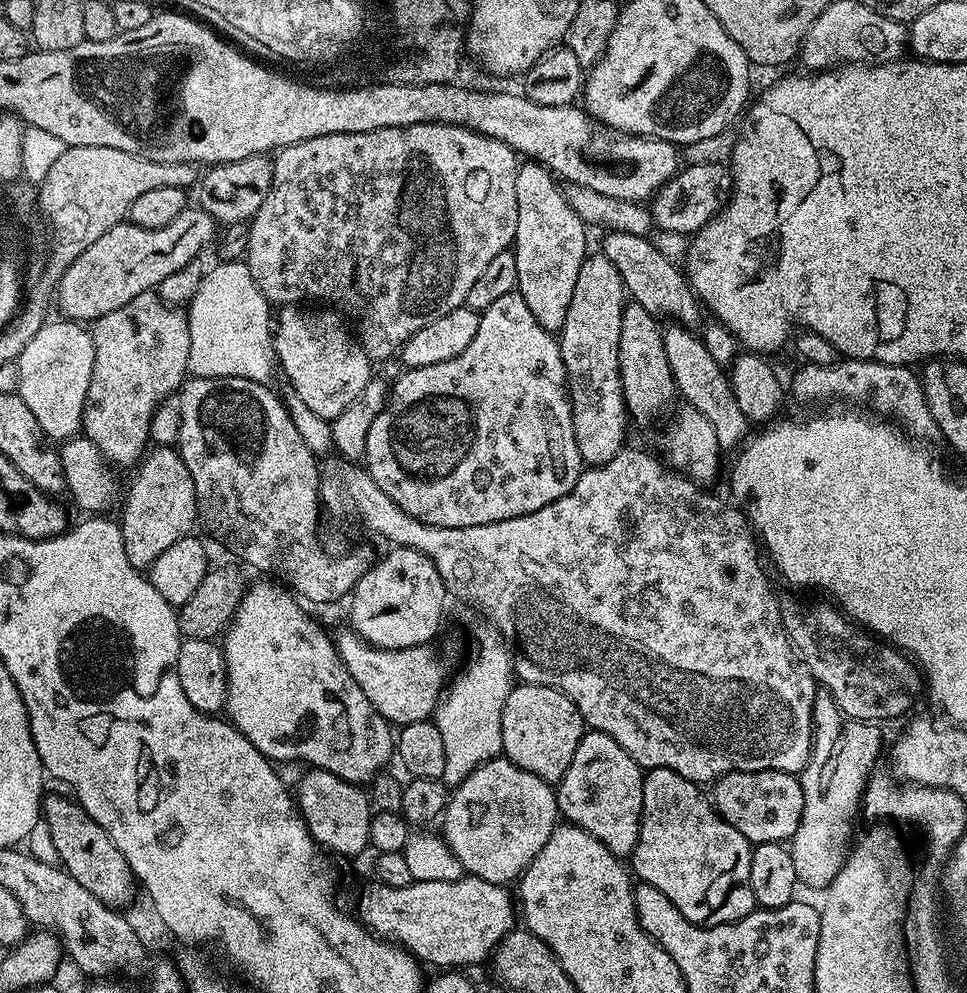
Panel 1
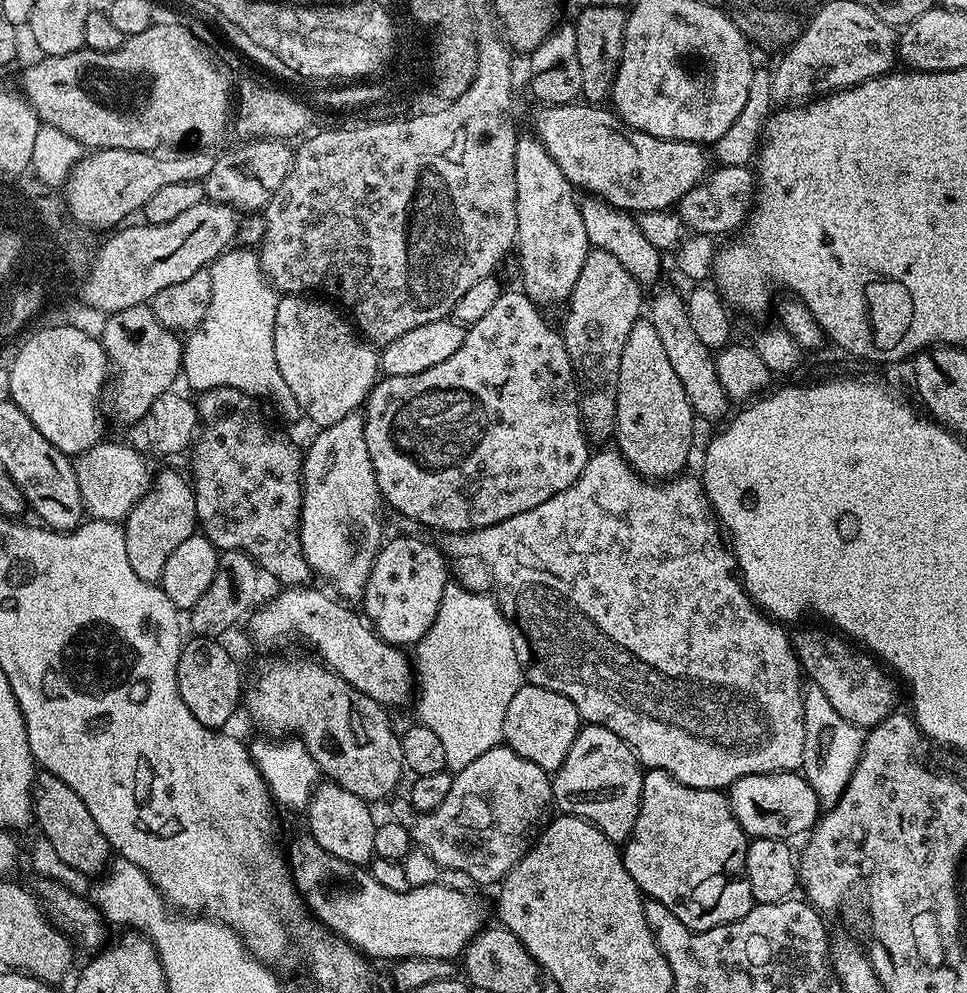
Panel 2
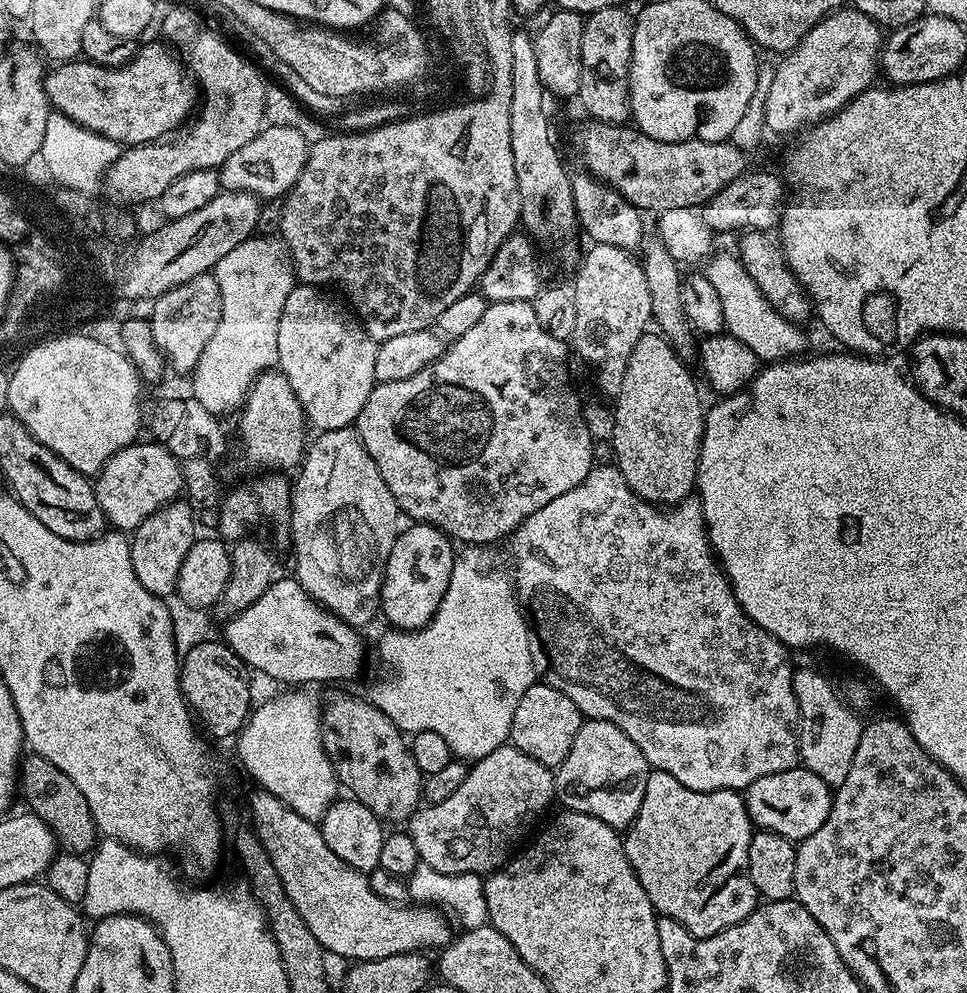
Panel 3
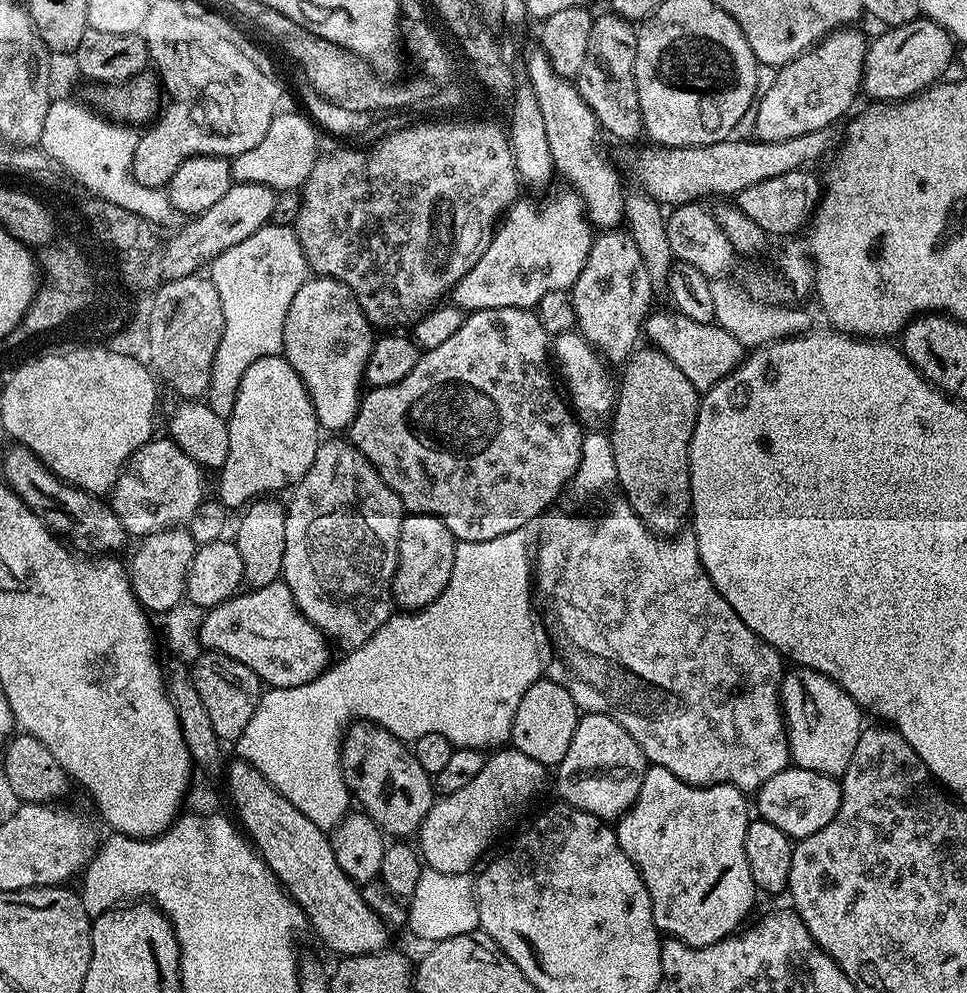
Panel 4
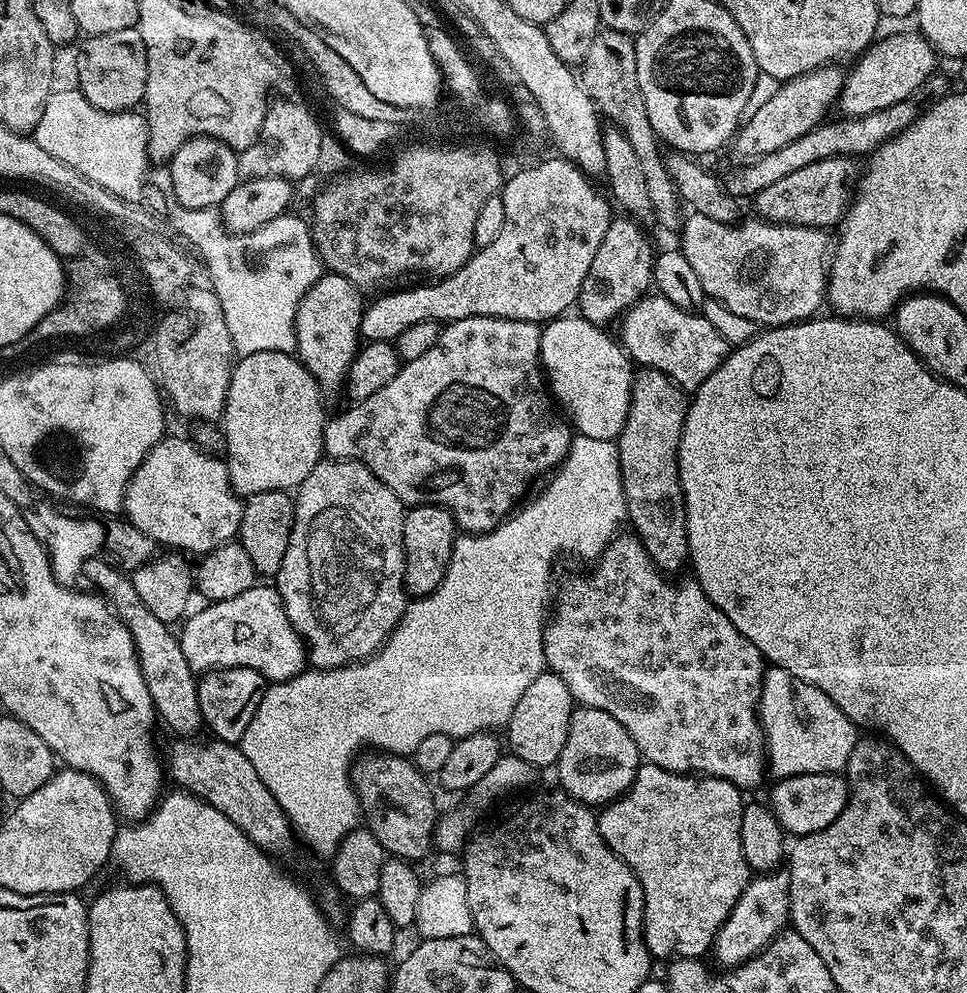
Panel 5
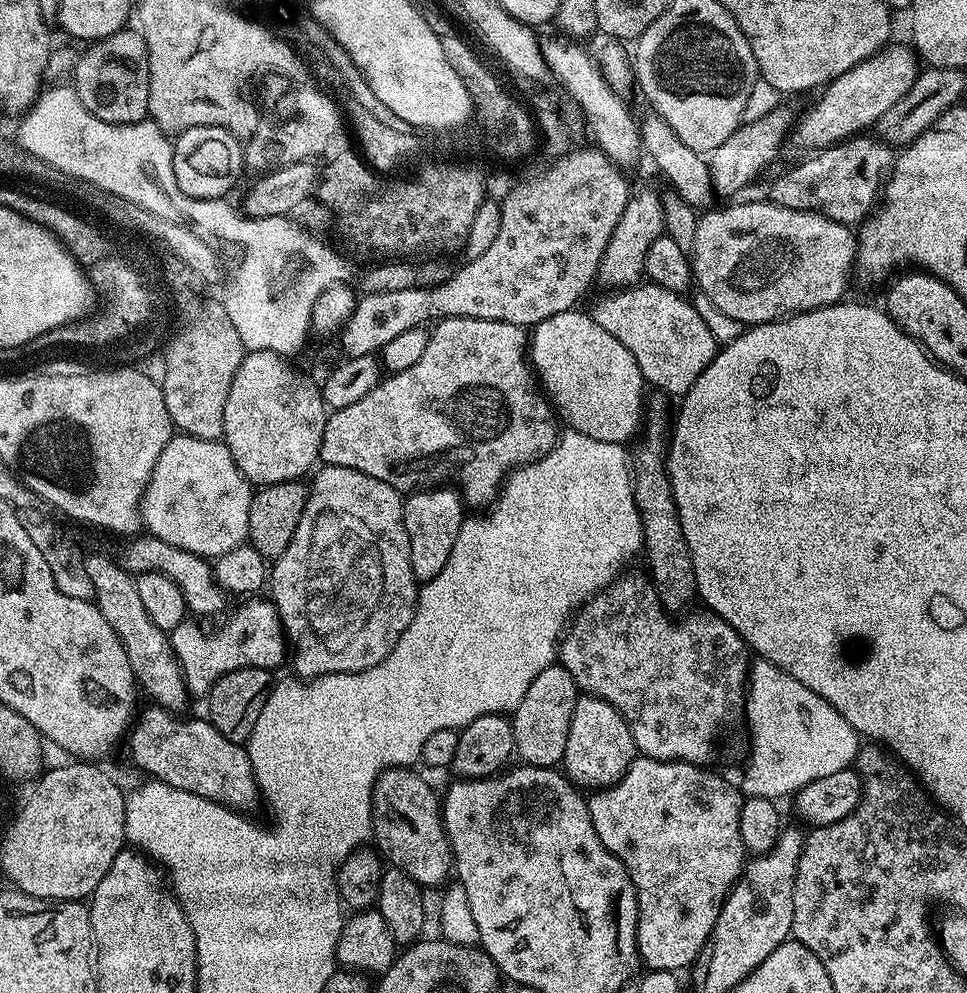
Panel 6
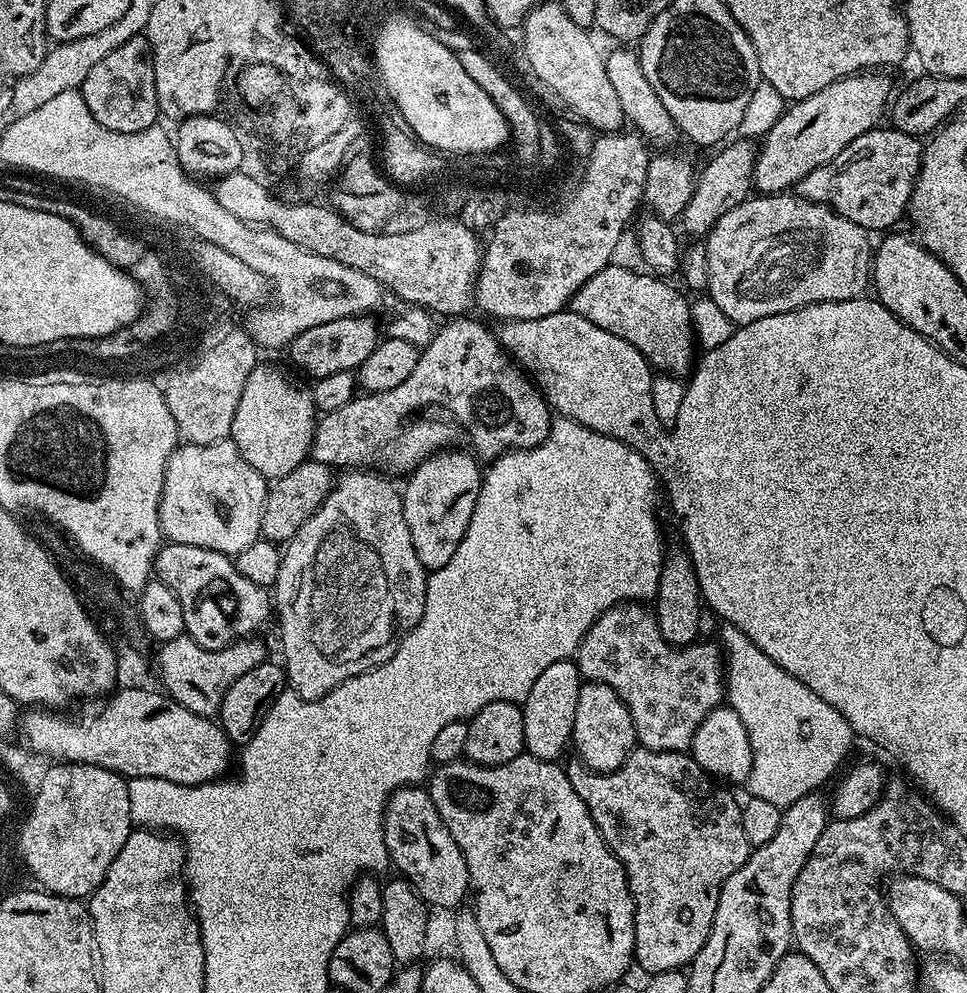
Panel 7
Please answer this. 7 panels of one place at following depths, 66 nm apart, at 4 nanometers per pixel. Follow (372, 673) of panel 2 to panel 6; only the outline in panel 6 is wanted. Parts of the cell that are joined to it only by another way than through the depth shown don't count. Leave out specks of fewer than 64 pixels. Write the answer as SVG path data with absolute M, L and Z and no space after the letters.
M248 598L244 605L217 630L216 633L207 632L204 628L199 628L191 619L186 618L170 634L173 652L177 656L180 668L184 672L185 686L193 697L207 697L212 691L216 682L224 677L227 672L242 670L243 668L266 668L276 670L280 663L286 660L286 637L284 626L280 623L280 615L271 599L256 600L260 598Z

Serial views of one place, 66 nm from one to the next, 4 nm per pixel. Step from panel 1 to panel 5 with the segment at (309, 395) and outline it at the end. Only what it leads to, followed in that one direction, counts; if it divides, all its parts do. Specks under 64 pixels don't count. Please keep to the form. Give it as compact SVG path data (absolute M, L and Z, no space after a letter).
M328 272L306 290L296 315L295 355L304 364L324 390L336 388L345 383L348 371L362 344L360 323L366 307L360 301L361 289L337 272Z

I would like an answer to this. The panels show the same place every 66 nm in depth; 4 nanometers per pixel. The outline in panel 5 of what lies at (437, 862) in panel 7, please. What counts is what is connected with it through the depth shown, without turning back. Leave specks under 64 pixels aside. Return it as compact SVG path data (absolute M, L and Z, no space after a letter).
M368 750L353 763L352 787L356 789L357 801L362 805L362 812L368 815L366 827L375 834L378 842L382 842L385 853L389 857L409 862L424 860L434 852L433 832L436 829L438 811L436 800L432 797L432 788L427 784L425 773L419 772L411 759L406 756L395 756L392 752Z

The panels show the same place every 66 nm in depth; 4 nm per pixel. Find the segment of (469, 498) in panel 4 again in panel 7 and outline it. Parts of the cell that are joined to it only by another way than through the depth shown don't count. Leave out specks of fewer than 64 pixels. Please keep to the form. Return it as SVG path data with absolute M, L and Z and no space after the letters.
M452 318L444 322L441 328L439 325L432 341L423 345L418 366L414 366L410 378L394 386L394 390L356 394L350 402L346 402L346 406L323 413L316 422L311 459L333 470L379 470L397 478L412 473L429 456L463 445L460 444L463 440L480 458L495 458L504 452L541 444L552 428L554 419L548 401L535 383L521 371L517 361L505 352L497 333L476 320L468 319Z

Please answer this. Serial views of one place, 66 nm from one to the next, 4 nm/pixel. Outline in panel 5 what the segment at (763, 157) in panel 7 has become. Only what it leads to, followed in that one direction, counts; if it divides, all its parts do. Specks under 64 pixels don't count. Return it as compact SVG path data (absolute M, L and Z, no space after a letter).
M919 31L892 32L889 36L881 35L871 46L861 52L856 64L845 75L844 85L840 91L838 108L845 117L874 114L874 110L882 110L886 106L894 106L902 102L902 98L910 98L914 90L922 86L937 71L938 53L932 43L921 36Z

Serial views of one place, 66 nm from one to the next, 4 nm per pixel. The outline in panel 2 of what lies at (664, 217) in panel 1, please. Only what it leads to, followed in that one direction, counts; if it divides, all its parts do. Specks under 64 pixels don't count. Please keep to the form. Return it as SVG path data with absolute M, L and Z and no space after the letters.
M729 164L717 167L709 171L697 188L690 190L680 199L680 222L689 233L720 238L723 232L732 232L736 227L737 231L747 221L757 196L758 180L751 167Z

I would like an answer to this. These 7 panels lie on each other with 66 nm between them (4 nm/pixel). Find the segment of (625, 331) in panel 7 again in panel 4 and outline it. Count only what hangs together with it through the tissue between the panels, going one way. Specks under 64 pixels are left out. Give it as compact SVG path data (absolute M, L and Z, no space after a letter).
M675 310L653 311L644 321L642 332L647 343L674 362L674 366L686 374L700 394L710 391L722 378L729 376L746 355L742 342L726 334L726 330L722 330L719 324L694 322Z

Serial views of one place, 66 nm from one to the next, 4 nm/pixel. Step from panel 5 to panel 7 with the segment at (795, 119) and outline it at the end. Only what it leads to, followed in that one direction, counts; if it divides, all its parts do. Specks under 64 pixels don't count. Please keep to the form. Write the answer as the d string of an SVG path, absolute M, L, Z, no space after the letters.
M736 138L725 143L720 150L705 168L699 169L696 189L684 207L682 221L684 220L684 228L689 232L689 237L707 237L708 231L716 225L718 218L722 218L722 214L726 214L726 210L734 210L734 206L749 199L750 189L753 187L752 175L756 169L757 145L751 139Z

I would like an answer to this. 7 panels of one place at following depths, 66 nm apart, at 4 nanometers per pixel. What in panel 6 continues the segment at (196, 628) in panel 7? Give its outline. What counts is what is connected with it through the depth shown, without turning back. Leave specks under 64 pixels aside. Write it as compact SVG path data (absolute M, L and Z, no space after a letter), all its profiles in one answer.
M147 534L137 535L131 544L132 549L118 560L125 571L131 574L157 572L173 580L182 590L188 611L193 617L212 616L223 610L226 593L217 584L213 565L205 557L190 554L178 546L170 546L170 542L162 542L162 538Z

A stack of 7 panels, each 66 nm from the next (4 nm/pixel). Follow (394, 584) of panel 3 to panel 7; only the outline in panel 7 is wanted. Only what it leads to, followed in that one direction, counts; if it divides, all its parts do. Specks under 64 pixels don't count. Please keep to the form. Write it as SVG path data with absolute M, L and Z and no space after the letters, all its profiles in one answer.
M441 450L422 461L407 477L408 485L403 485L404 517L406 526L410 526L410 542L414 542L414 554L418 554L418 562L422 562L426 570L446 566L446 562L454 558L454 550L458 550L458 542L462 542L466 534L466 526L470 526L470 514L474 514L482 479L482 468L476 463L477 457L471 451Z

